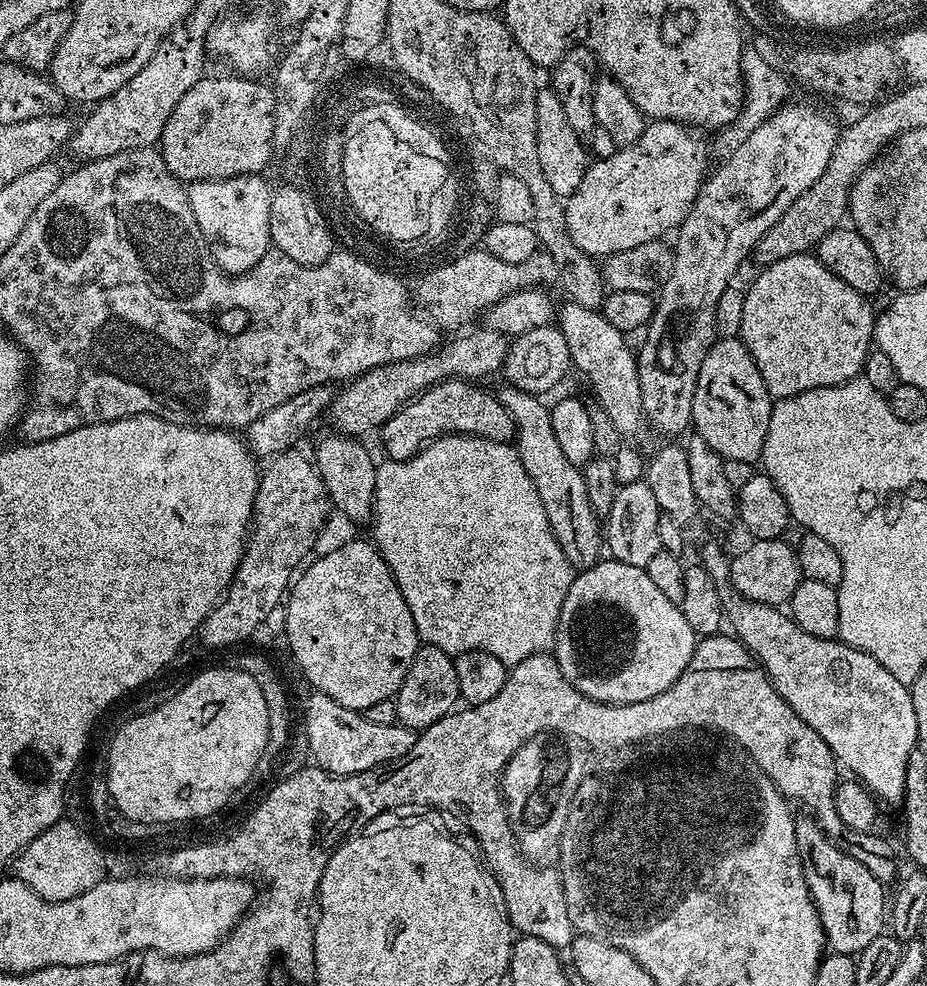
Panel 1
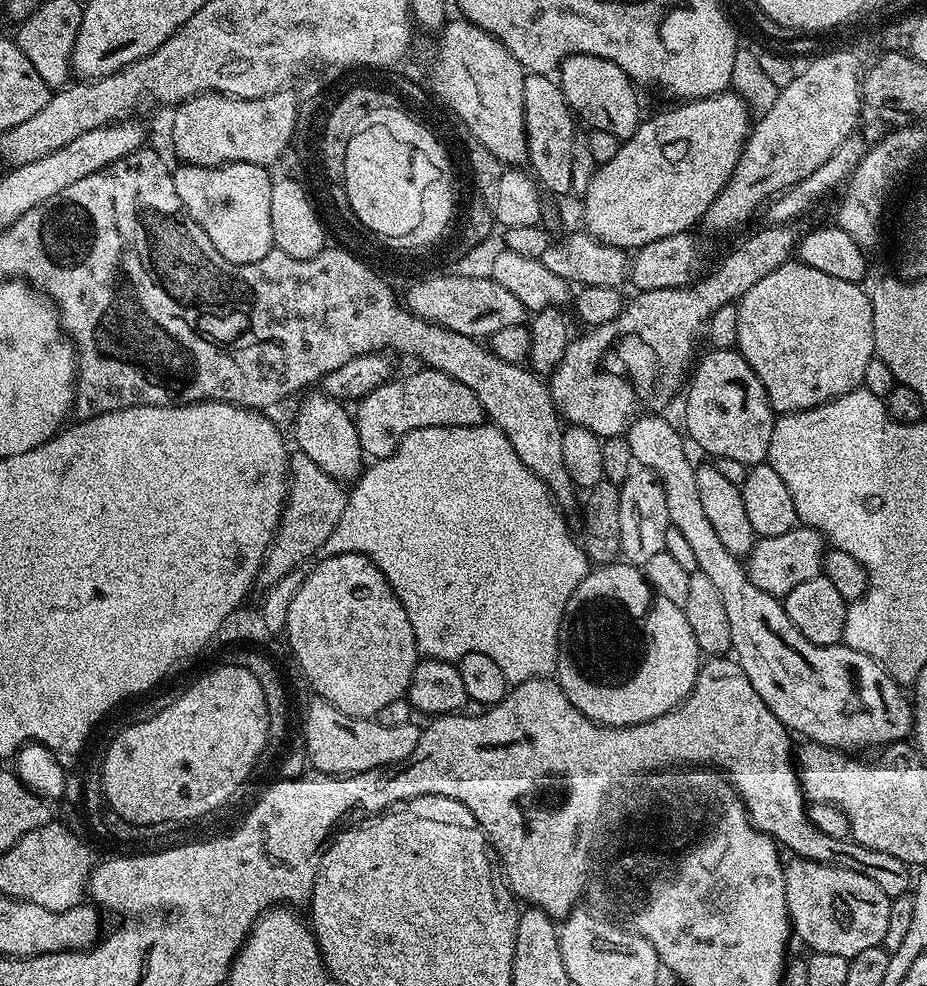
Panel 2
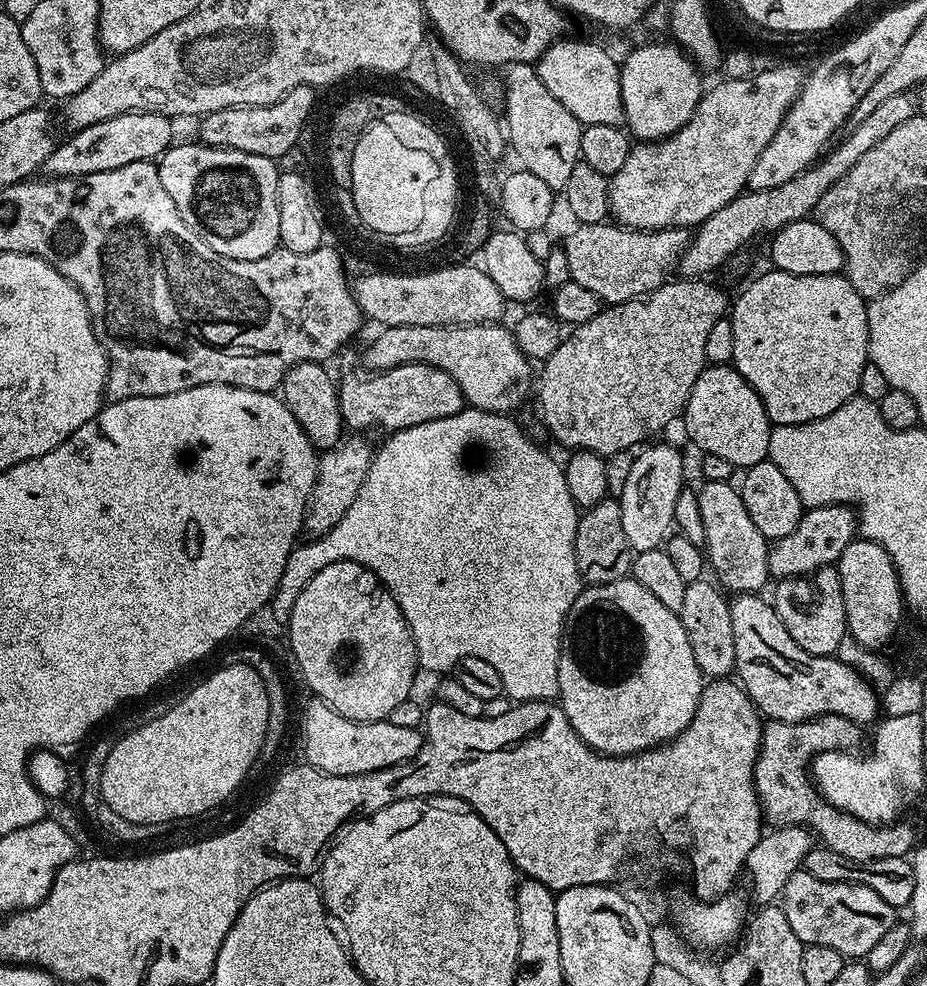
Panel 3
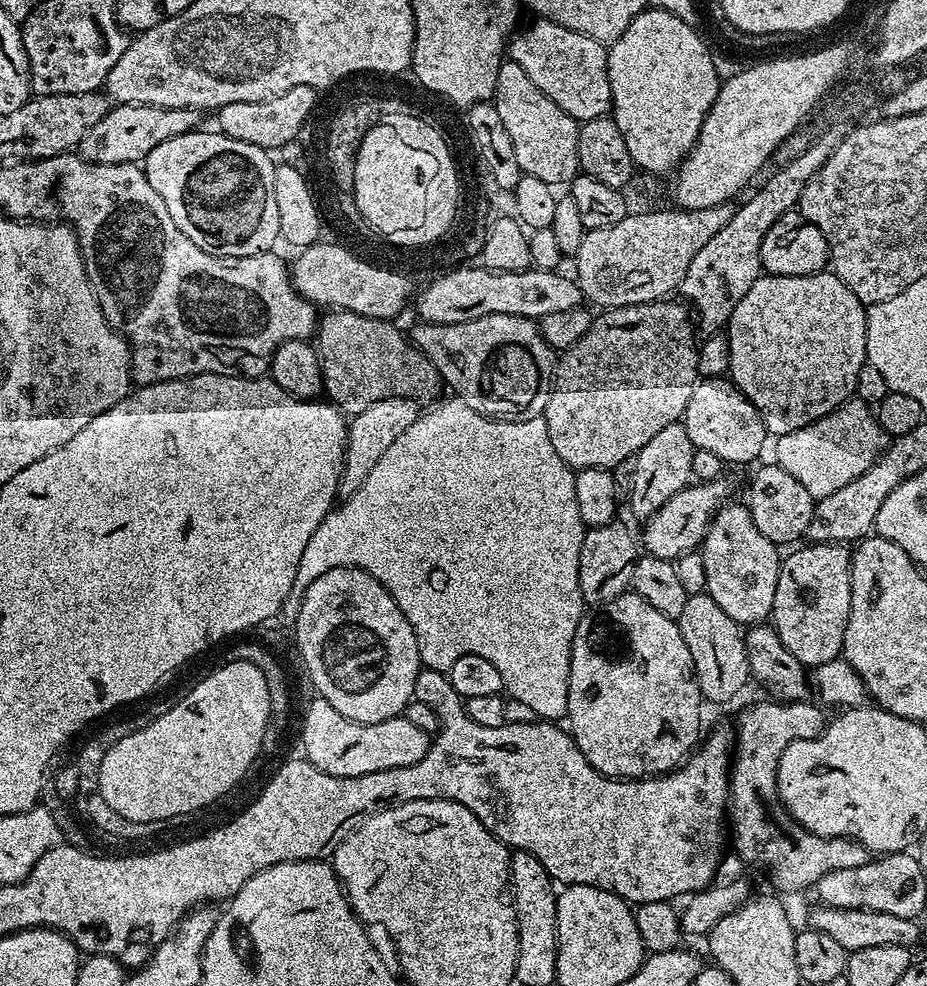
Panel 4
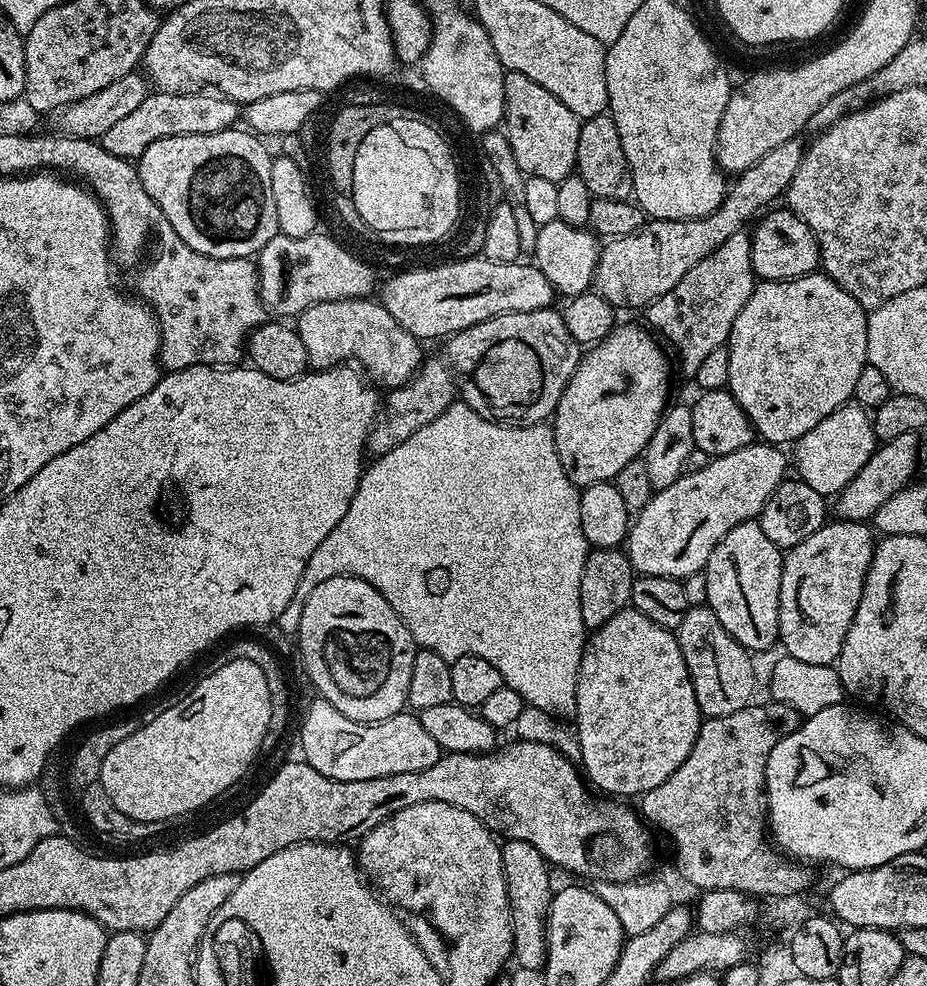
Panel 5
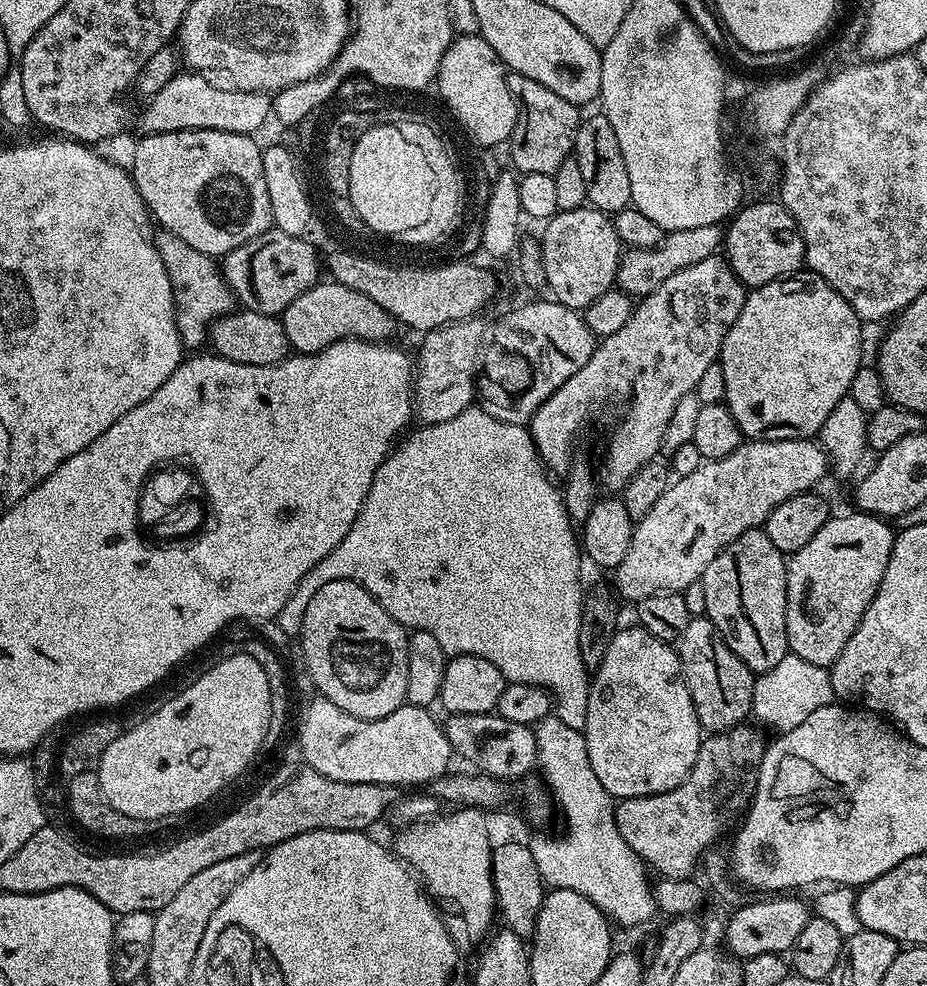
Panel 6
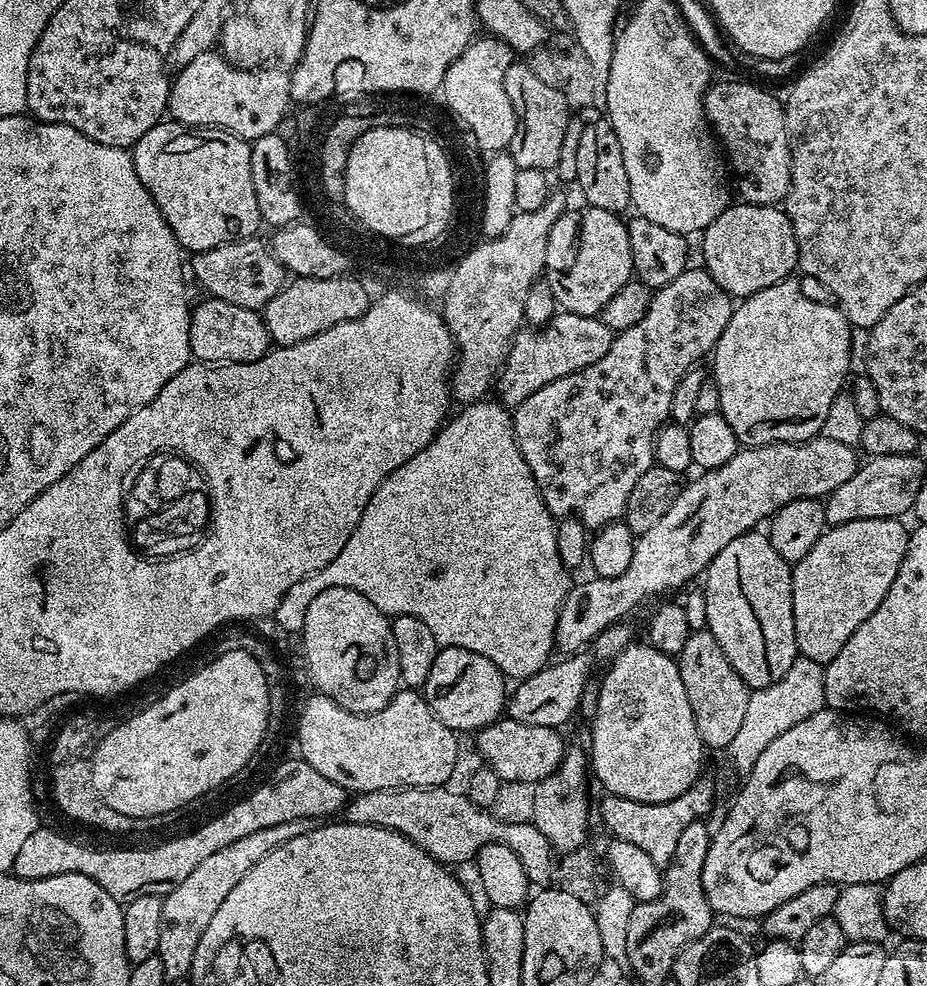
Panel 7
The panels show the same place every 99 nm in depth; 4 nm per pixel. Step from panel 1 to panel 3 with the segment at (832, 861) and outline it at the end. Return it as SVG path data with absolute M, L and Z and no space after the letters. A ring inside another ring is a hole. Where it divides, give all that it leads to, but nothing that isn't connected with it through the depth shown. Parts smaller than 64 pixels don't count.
M799 870L792 873L782 893L782 907L786 922L798 934L800 941L814 946L830 946L846 958L864 958L898 922L897 909L891 908L886 898L878 898L865 884L851 882L822 882L814 874Z

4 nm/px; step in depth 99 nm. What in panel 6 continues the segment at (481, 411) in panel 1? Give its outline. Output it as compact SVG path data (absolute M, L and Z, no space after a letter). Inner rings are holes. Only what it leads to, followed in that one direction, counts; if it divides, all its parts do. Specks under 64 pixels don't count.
M317 282L313 288L307 288L282 313L284 333L288 339L289 349L296 354L321 352L339 340L375 340L388 342L393 339L398 321L389 312L382 310L374 298L366 298L350 286L335 282Z

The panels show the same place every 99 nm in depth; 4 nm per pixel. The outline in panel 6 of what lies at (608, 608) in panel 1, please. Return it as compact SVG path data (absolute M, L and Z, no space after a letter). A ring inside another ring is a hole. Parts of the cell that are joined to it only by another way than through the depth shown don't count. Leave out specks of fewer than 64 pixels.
M642 627L623 628L614 632L609 645L606 646L606 654L602 658L601 665L590 676L588 701L586 702L586 726L582 730L586 738L586 754L590 754L590 766L594 766L594 774L598 774L598 782L602 782L602 786L606 786L606 790L612 797L662 794L666 790L674 790L674 786L678 786L678 782L682 782L682 778L686 778L686 774L690 774L690 770L694 766L694 758L698 758L702 729L698 722L698 714L694 710L694 702L690 698L690 690L680 674L679 651L669 641L654 638L654 634L650 634Z

